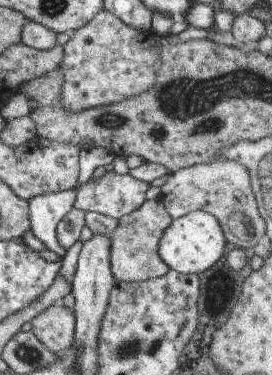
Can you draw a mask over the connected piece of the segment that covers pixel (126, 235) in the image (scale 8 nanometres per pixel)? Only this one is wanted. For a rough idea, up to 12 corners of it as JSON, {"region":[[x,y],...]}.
{"region":[[160,198],[118,219],[110,237],[117,282],[170,268],[158,254],[173,218]]}

